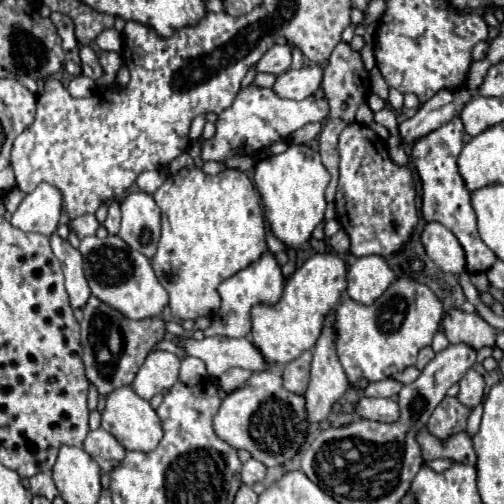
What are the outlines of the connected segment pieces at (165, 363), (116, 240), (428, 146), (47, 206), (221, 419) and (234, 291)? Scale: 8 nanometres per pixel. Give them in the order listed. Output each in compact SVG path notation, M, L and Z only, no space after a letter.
M154 350L140 366L132 382L132 390L140 398L150 400L152 396L172 388L172 384L178 380L178 370L180 370L180 360L174 354L164 350Z
M86 236L80 242L80 252L84 256L84 274L92 288L92 294L102 302L110 304L130 320L142 320L158 316L168 304L168 292L156 280L150 260L120 240L120 236Z
M460 114L440 126L438 130L430 132L426 138L420 138L414 142L412 158L416 164L416 170L422 180L422 214L424 220L434 220L444 224L448 230L454 232L454 236L460 240L464 252L466 252L466 270L470 274L486 272L498 258L496 254L480 240L478 228L476 228L476 212L470 204L470 192L464 188L464 182L456 170L456 160L462 150L464 142L464 125Z
M40 184L30 192L12 214L10 224L22 232L38 232L50 236L56 232L62 210L62 194L50 184Z
M280 370L254 372L242 388L230 392L222 400L222 406L214 416L214 430L224 442L236 450L248 450L252 458L268 468L280 468L298 454L306 442L306 428L304 398L282 386Z
M272 252L260 256L260 260L252 262L248 268L240 270L238 274L230 276L218 286L218 294L222 298L218 314L212 318L212 324L204 330L204 336L228 336L228 338L244 338L252 332L252 308L258 304L274 306L284 290L284 278L280 272L278 262L274 260Z

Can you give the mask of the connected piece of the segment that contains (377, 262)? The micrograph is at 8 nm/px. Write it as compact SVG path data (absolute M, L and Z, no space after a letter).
M378 256L358 258L348 270L348 296L360 304L372 304L396 280L388 262Z

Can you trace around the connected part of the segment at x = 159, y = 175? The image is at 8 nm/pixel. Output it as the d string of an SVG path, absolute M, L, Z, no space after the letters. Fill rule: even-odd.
M152 170L152 172L142 172L140 176L138 176L138 180L136 180L136 184L138 184L138 188L142 190L142 192L148 192L148 194L152 194L152 192L156 192L162 184L164 184L164 180L166 180L166 172L160 172L160 170Z

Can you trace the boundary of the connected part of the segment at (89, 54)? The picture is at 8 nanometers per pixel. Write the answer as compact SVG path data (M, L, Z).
M80 46L80 60L82 60L82 74L96 80L102 74L98 58L90 46Z

